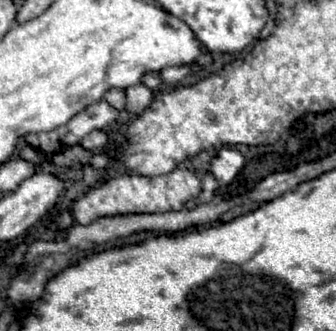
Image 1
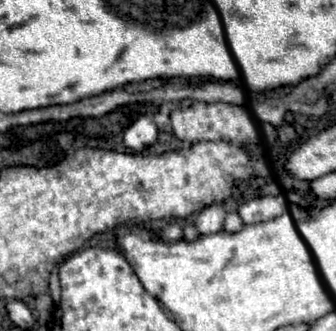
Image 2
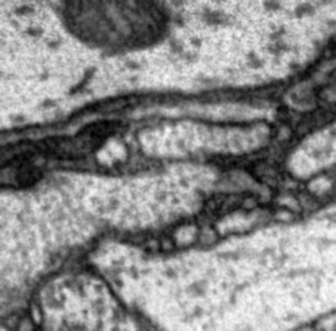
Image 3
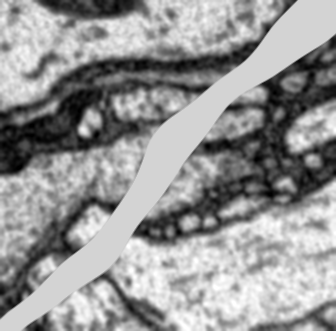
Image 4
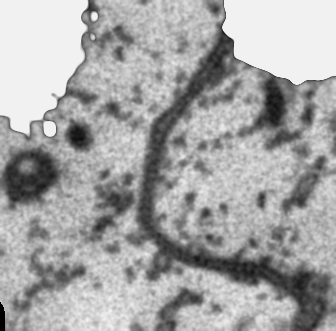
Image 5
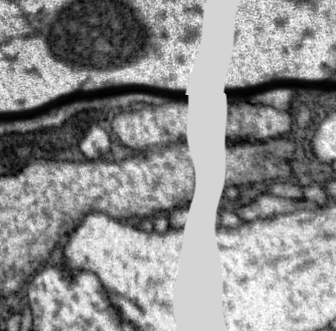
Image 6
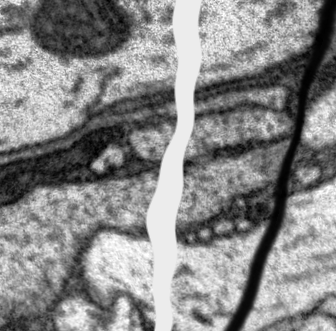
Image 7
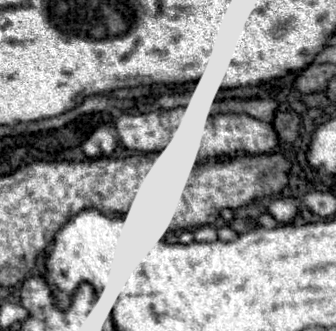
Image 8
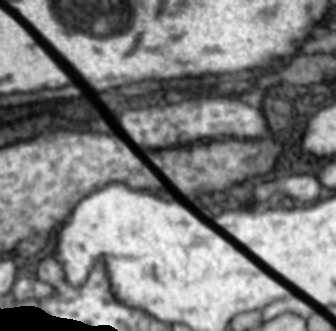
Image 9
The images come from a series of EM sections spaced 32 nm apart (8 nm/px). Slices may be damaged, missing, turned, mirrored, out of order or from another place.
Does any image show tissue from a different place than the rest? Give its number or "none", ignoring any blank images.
5

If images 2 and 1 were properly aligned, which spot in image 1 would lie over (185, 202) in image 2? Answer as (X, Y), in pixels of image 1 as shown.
(167, 110)

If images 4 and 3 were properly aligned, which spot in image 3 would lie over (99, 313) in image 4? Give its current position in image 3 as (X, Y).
(89, 313)

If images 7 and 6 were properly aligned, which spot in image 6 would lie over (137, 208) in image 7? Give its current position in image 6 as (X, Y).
(127, 194)

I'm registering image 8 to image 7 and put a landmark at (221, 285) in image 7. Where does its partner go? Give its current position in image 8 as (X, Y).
(183, 289)

